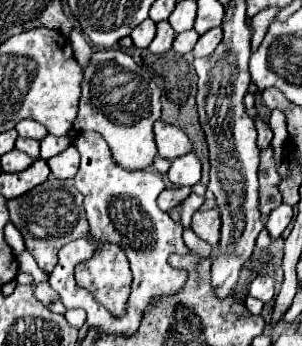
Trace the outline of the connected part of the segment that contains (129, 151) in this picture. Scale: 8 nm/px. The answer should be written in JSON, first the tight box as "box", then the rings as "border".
{"box":[74,50,160,170],"border":[[[94,50],[84,68],[82,98],[74,130],[100,132],[108,142],[114,160],[128,170],[144,170],[152,166],[156,156],[156,142],[152,124],[160,118],[160,88],[150,74],[140,68],[122,50]]]}

